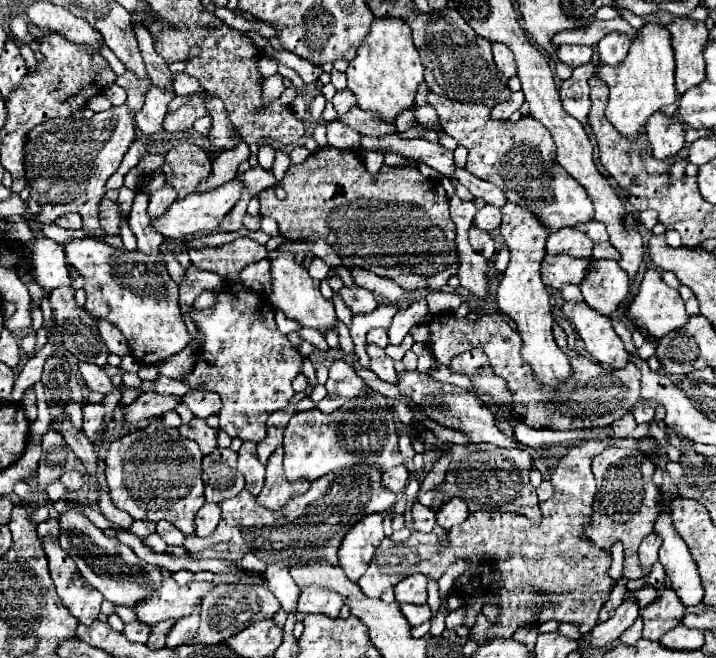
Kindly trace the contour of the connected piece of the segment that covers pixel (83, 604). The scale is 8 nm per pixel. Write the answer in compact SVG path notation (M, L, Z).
M46 536L42 538L42 546L60 600L66 604L70 614L80 620L80 624L90 626L100 614L100 592L94 590L78 572L78 566L74 564L74 560L70 560L66 550L60 546L58 538Z

